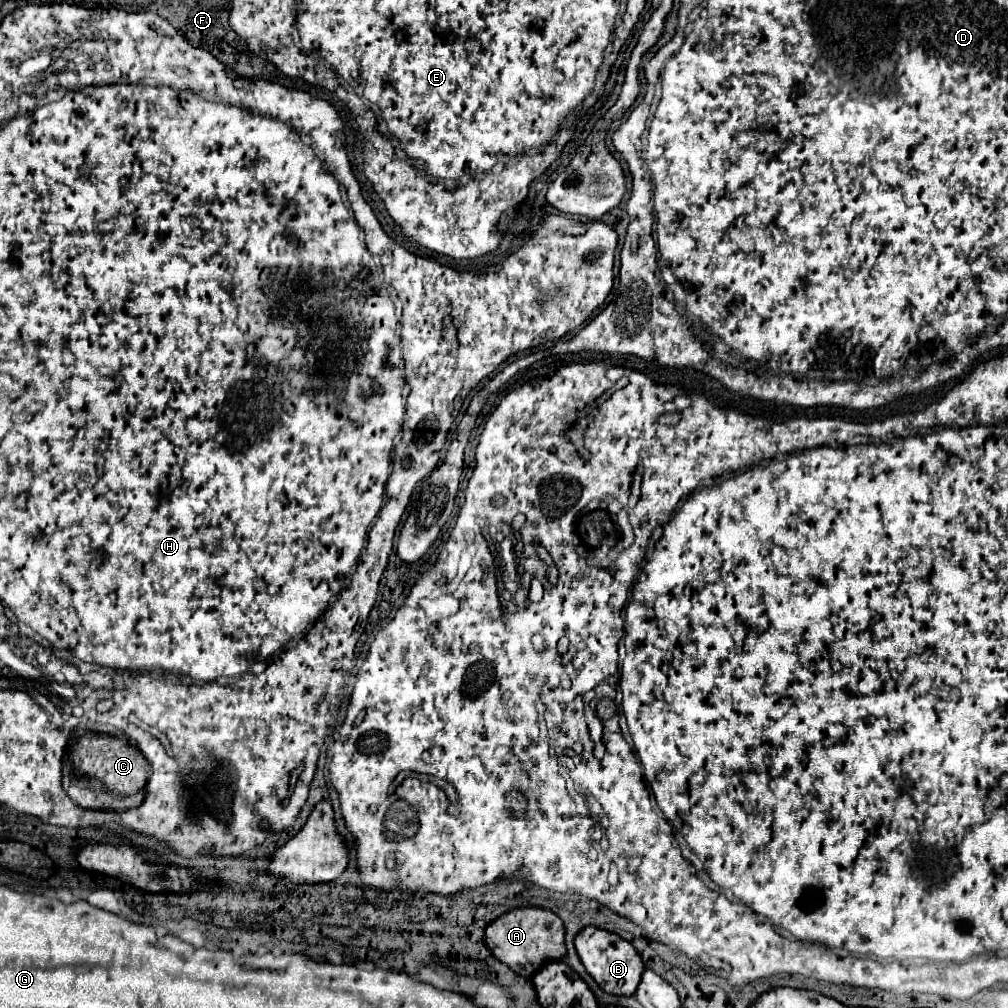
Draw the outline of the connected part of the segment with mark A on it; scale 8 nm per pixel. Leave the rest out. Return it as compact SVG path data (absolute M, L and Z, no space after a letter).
M534 905L528 907L516 907L496 921L492 921L486 927L486 947L492 951L492 955L506 963L512 971L516 971L522 977L532 977L536 969L540 969L550 959L562 959L566 953L564 947L564 923L558 915L554 915L548 909L540 909Z

